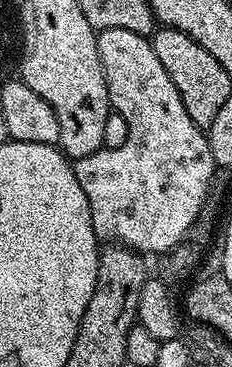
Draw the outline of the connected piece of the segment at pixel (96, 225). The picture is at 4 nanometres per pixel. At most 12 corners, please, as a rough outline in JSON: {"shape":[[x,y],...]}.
{"shape":[[98,34],[123,145],[76,160],[98,240],[164,253],[215,179],[146,36]]}

